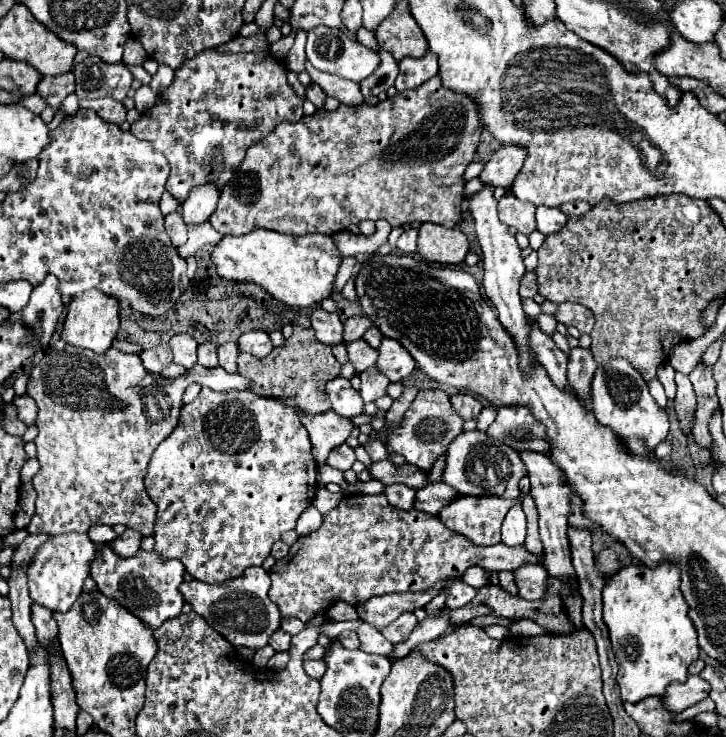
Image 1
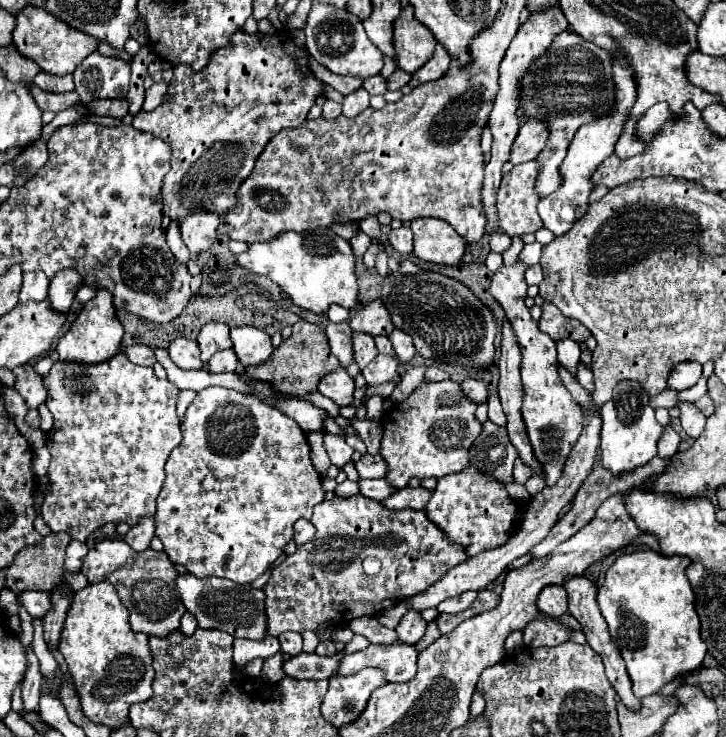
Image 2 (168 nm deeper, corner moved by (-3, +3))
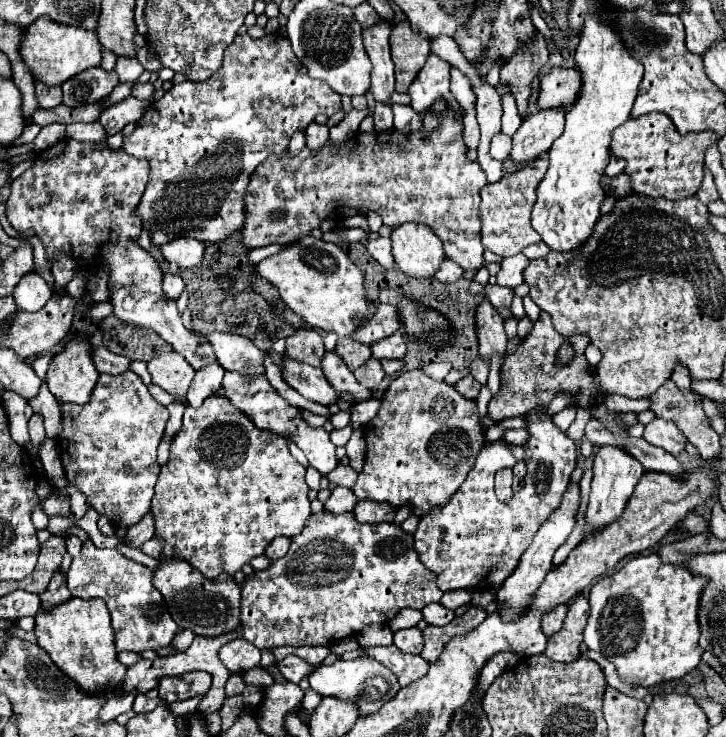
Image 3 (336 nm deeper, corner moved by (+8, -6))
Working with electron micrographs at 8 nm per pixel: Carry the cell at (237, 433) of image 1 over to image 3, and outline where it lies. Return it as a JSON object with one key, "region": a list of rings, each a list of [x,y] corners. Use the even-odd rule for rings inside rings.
{"region":[[[210,396],[204,400],[204,404],[200,408],[192,408],[186,406],[184,412],[184,422],[180,432],[174,436],[172,446],[170,446],[170,458],[168,462],[162,466],[160,476],[158,476],[158,484],[156,484],[156,494],[152,498],[152,514],[154,514],[154,528],[156,528],[156,538],[162,542],[162,560],[184,560],[188,562],[192,568],[196,568],[198,572],[204,574],[204,578],[218,578],[220,574],[228,574],[234,576],[238,570],[242,570],[244,564],[248,564],[254,556],[264,554],[264,550],[270,546],[270,542],[276,536],[296,536],[300,534],[300,530],[304,528],[306,518],[310,516],[310,500],[308,500],[308,486],[304,482],[304,472],[306,468],[296,462],[296,458],[288,452],[288,444],[284,438],[280,438],[278,434],[272,434],[270,430],[260,430],[244,412],[236,410],[236,406],[222,406],[222,396]]]}

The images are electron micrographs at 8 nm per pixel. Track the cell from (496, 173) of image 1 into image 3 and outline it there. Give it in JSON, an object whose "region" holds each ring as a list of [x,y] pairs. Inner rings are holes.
{"region":[[[542,110],[522,120],[522,126],[516,130],[510,158],[516,164],[526,164],[538,156],[542,156],[552,142],[564,130],[564,110]]]}

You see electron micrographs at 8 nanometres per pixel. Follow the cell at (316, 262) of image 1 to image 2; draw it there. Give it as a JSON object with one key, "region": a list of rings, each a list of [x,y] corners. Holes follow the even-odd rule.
{"region":[[[321,227],[313,231],[287,231],[275,241],[249,245],[249,251],[237,255],[241,267],[271,277],[301,309],[313,313],[327,313],[329,307],[341,305],[345,309],[357,307],[357,275],[355,275],[355,255],[343,237],[335,235],[331,229]]]}

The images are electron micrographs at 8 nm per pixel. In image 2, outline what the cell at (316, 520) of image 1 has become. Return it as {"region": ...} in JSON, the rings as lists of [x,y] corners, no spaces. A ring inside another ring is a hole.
{"region":[[[299,519],[299,521],[293,525],[293,531],[295,531],[293,541],[295,541],[297,545],[303,545],[303,543],[307,543],[307,541],[313,537],[315,527],[313,527],[311,521],[307,521],[307,519]]]}

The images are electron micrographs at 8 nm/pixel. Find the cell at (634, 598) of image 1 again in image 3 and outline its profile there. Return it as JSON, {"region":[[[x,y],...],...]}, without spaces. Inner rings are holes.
{"region":[[[656,554],[636,556],[590,588],[590,616],[584,630],[584,644],[608,658],[616,666],[620,680],[626,684],[648,688],[660,682],[680,680],[700,664],[698,600],[704,586],[706,578],[690,574],[686,566],[664,564]]]}

